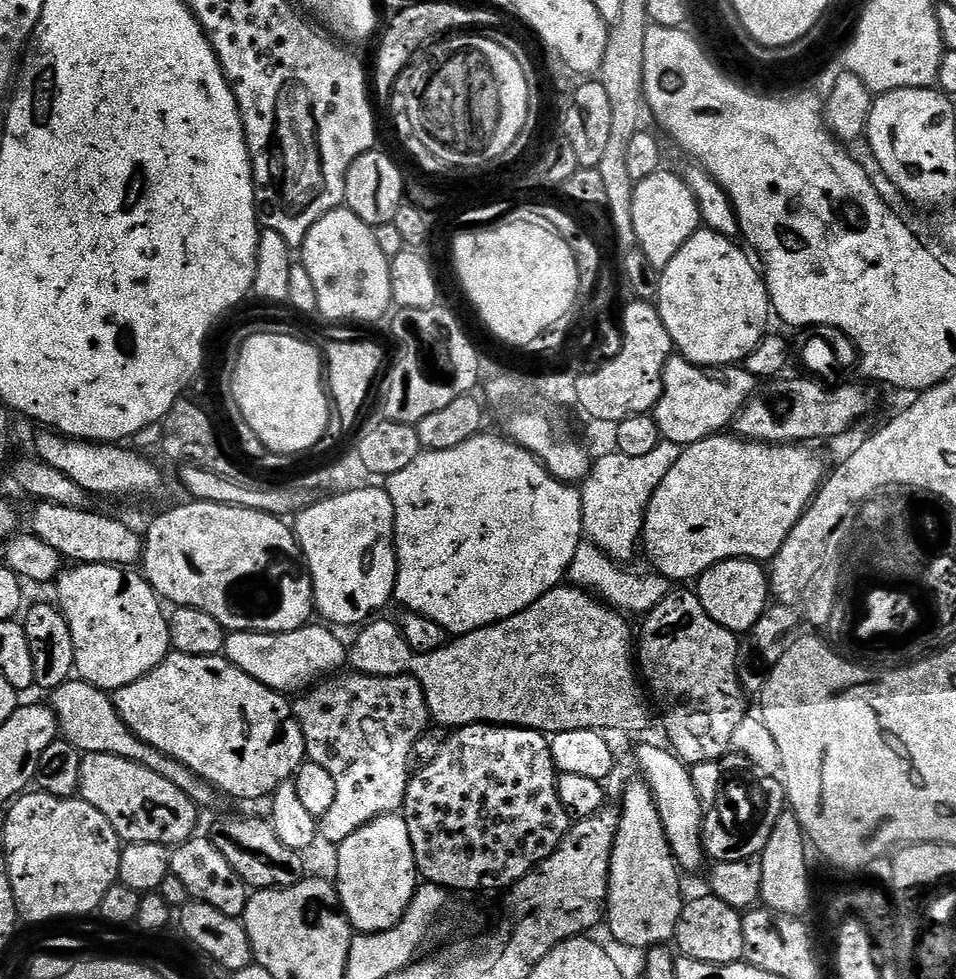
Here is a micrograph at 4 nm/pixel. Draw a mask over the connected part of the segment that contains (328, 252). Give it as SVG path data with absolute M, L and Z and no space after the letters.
M347 206L327 212L306 234L304 243L298 252L304 269L314 281L314 290L318 293L318 312L328 320L380 320L393 307L390 260L382 254L373 232L373 225L362 222Z

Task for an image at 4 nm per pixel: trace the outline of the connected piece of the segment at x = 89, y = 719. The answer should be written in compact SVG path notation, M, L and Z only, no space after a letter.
M73 678L62 686L51 689L50 707L56 716L58 732L65 740L69 740L82 754L110 754L118 758L126 758L135 764L146 766L146 770L154 770L158 778L166 778L166 782L174 782L182 794L186 794L201 809L208 808L218 797L218 790L208 780L203 780L194 770L190 770L180 760L170 758L170 754L162 754L150 742L142 742L126 722L118 714L113 697L105 689L95 688L85 680Z

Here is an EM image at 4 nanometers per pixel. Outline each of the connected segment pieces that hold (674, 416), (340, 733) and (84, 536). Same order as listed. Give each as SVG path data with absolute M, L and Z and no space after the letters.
M679 354L669 356L664 363L660 397L654 409L654 419L661 437L671 444L687 446L707 436L717 435L729 427L757 387L757 377L751 376L747 367L702 368Z
M344 675L317 683L311 690L305 691L297 699L301 700L294 704L294 715L304 733L310 734L311 747L313 744L316 748L328 748L328 753L322 756L322 763L334 777L338 794L334 797L330 810L319 817L318 836L321 841L332 844L331 846L338 846L343 840L350 838L354 830L366 826L374 818L391 816L403 809L410 779L408 759L413 759L416 740L430 724L428 703L415 676Z
M57 504L35 505L32 512L31 535L37 536L46 546L54 546L65 561L76 564L119 564L136 566L142 560L142 536L137 529L128 527L123 519L103 516L88 508L67 508Z

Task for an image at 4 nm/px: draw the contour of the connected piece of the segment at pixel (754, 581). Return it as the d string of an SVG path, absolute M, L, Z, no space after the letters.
M723 560L698 577L694 591L706 614L710 614L718 626L737 634L751 633L764 617L770 601L770 576L760 568L763 567L755 560Z

